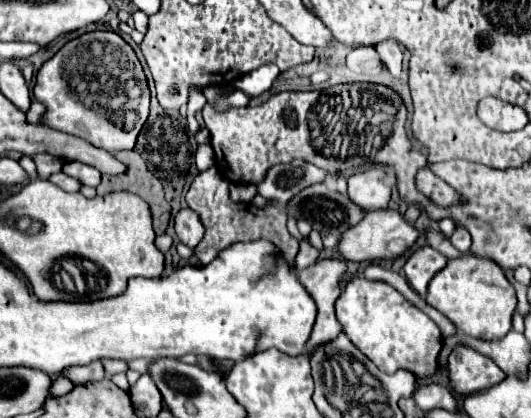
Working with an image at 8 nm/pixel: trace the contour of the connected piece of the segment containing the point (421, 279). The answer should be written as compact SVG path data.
M422 246L422 248L416 248L412 252L412 256L406 260L404 274L410 282L410 286L422 298L426 298L430 280L436 276L436 272L440 272L446 266L446 262L448 262L448 258L444 254L440 254L438 250L430 248L430 246Z

